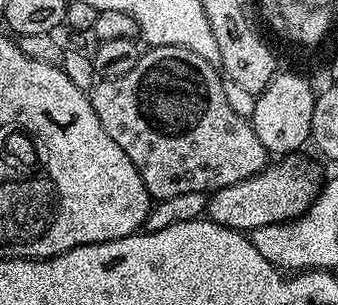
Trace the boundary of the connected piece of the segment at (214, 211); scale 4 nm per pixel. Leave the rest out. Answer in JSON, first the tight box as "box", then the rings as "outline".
{"box":[207,153,322,232],"outline":[[[303,153],[281,157],[264,167],[259,174],[250,176],[238,184],[230,184],[208,194],[207,217],[219,226],[231,230],[251,232],[264,225],[290,222],[307,213],[319,196],[322,177],[320,170]]]}

